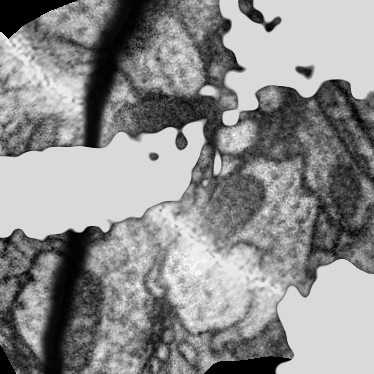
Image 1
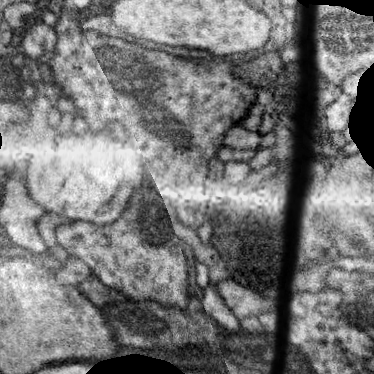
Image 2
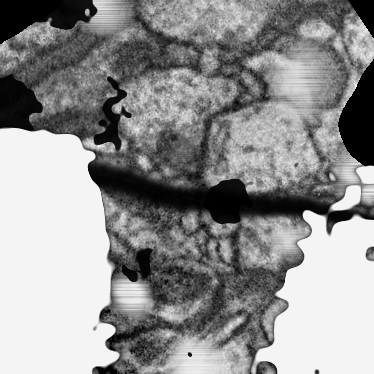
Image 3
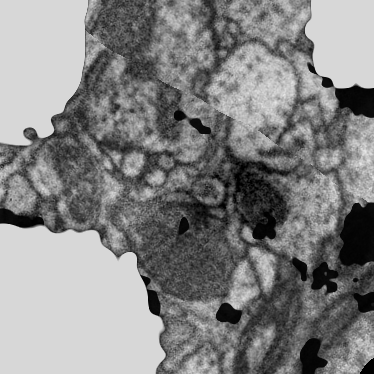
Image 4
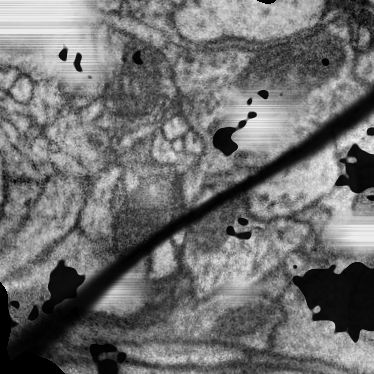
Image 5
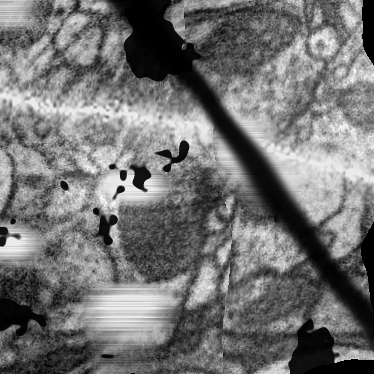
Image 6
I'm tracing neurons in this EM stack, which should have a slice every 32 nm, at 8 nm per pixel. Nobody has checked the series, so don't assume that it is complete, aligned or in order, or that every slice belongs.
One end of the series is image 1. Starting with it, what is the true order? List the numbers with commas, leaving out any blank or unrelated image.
1, 5, 6, 4, 2, 3

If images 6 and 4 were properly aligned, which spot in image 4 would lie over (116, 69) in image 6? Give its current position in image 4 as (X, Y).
(55, 184)

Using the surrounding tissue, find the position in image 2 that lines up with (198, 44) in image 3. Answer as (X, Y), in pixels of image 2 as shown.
(78, 292)

